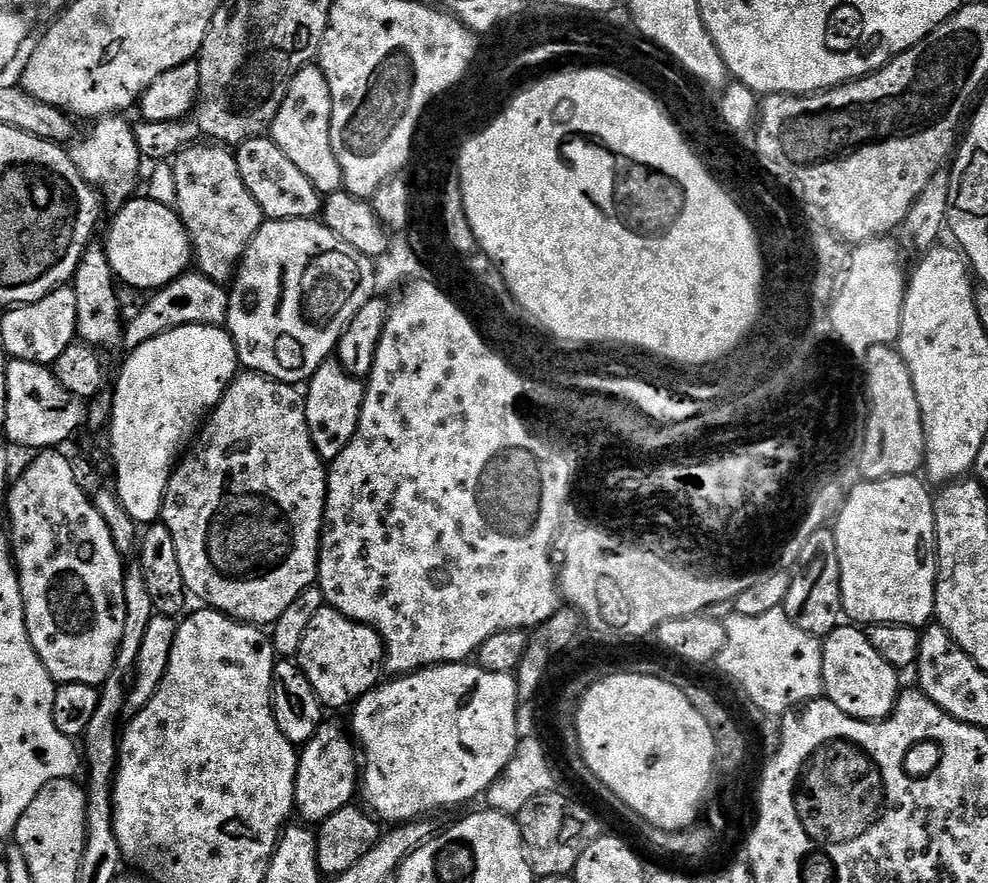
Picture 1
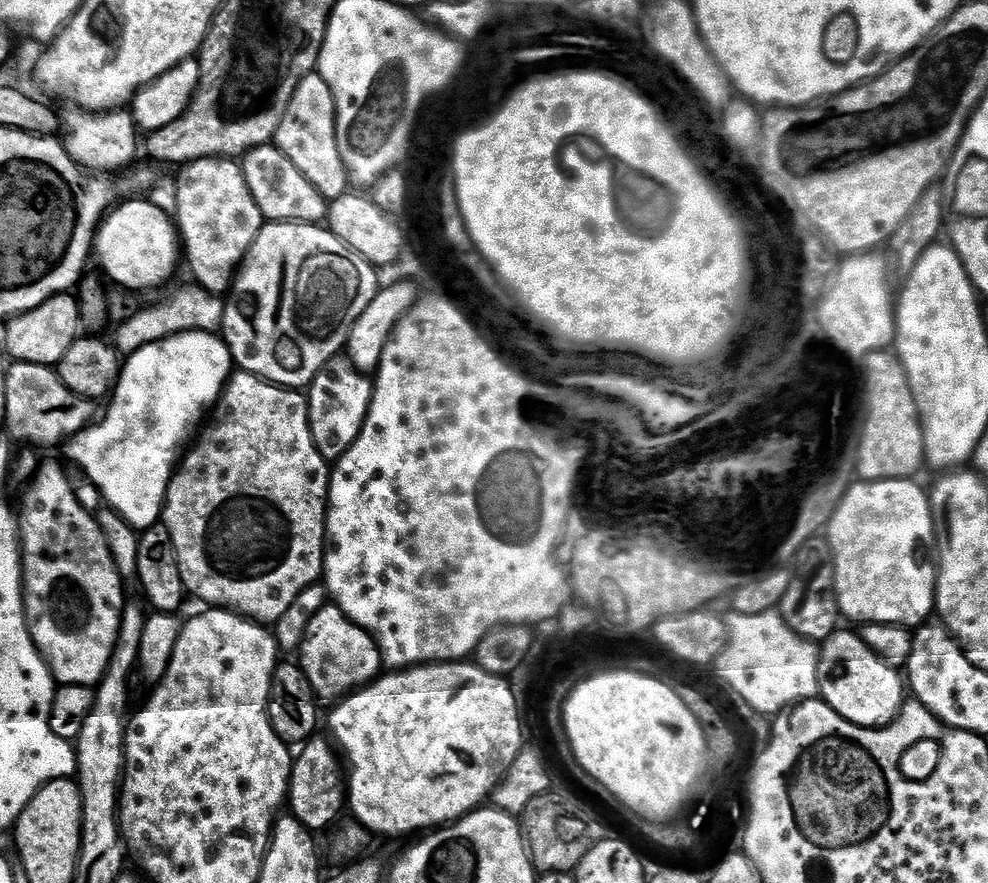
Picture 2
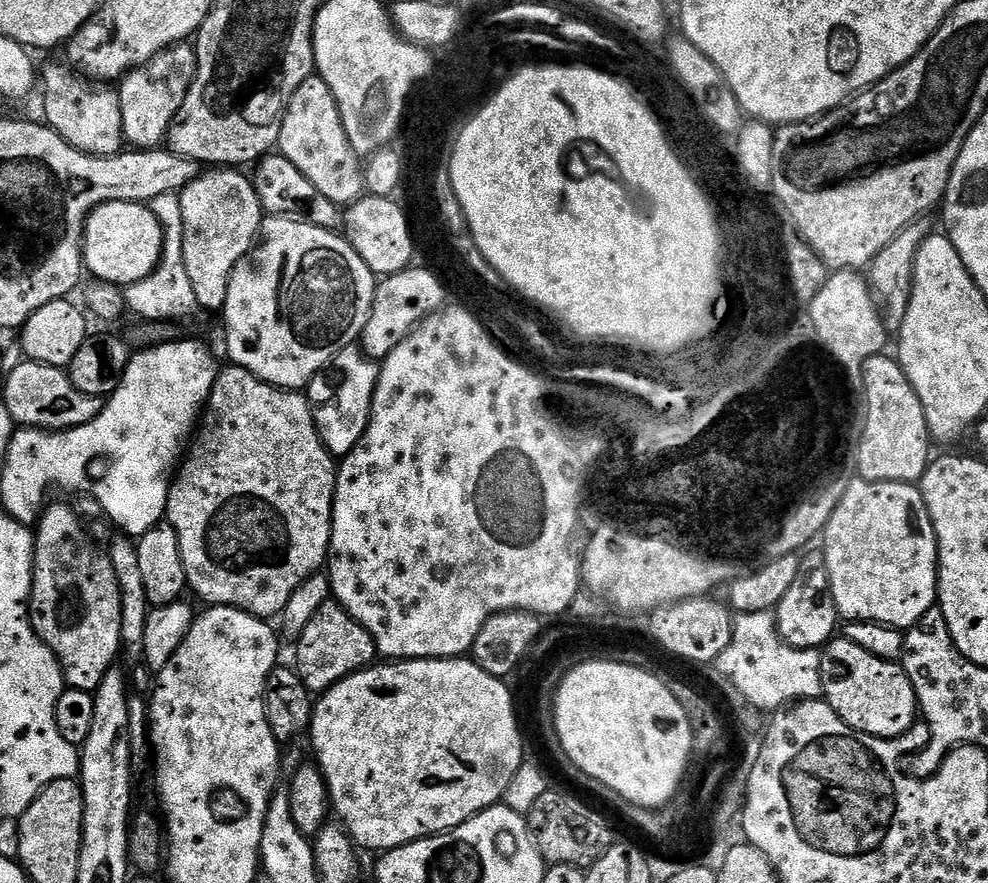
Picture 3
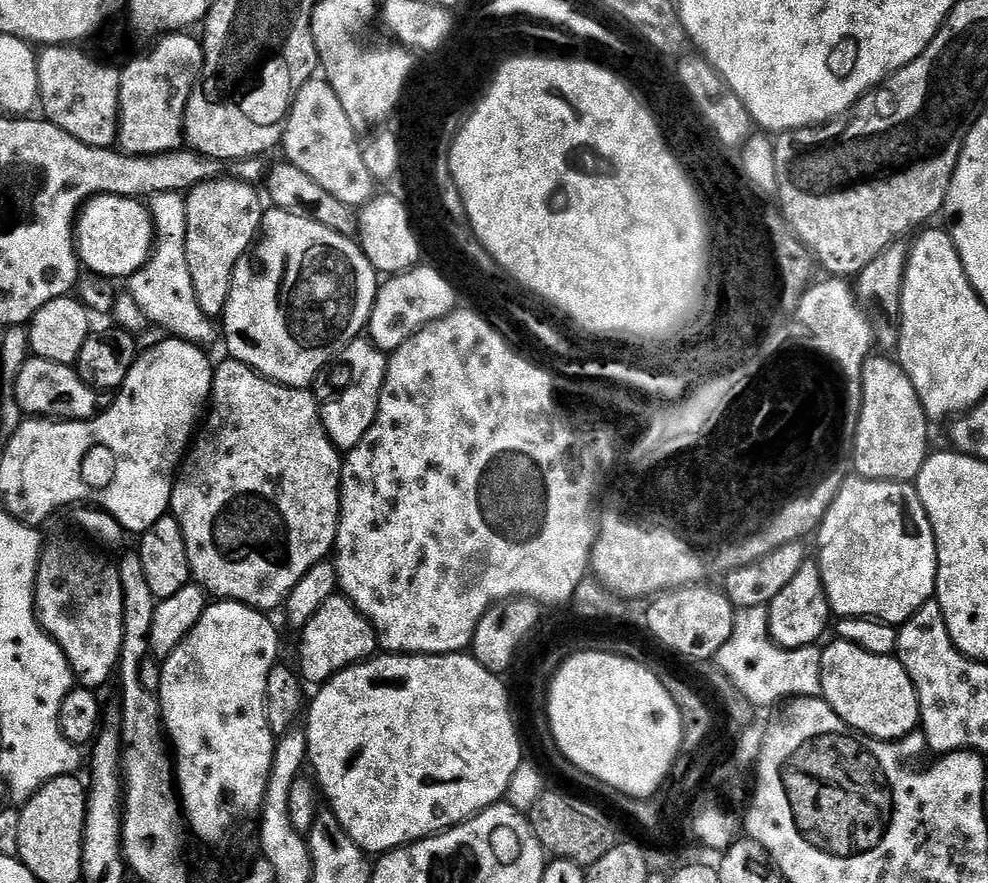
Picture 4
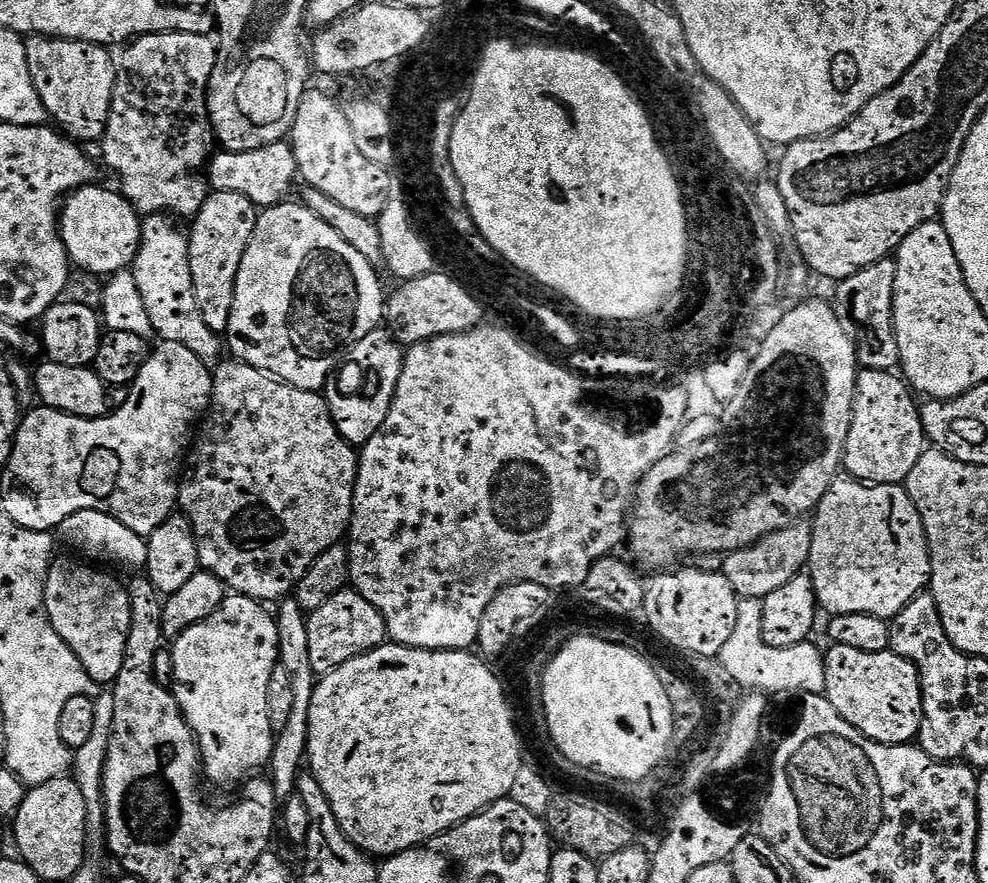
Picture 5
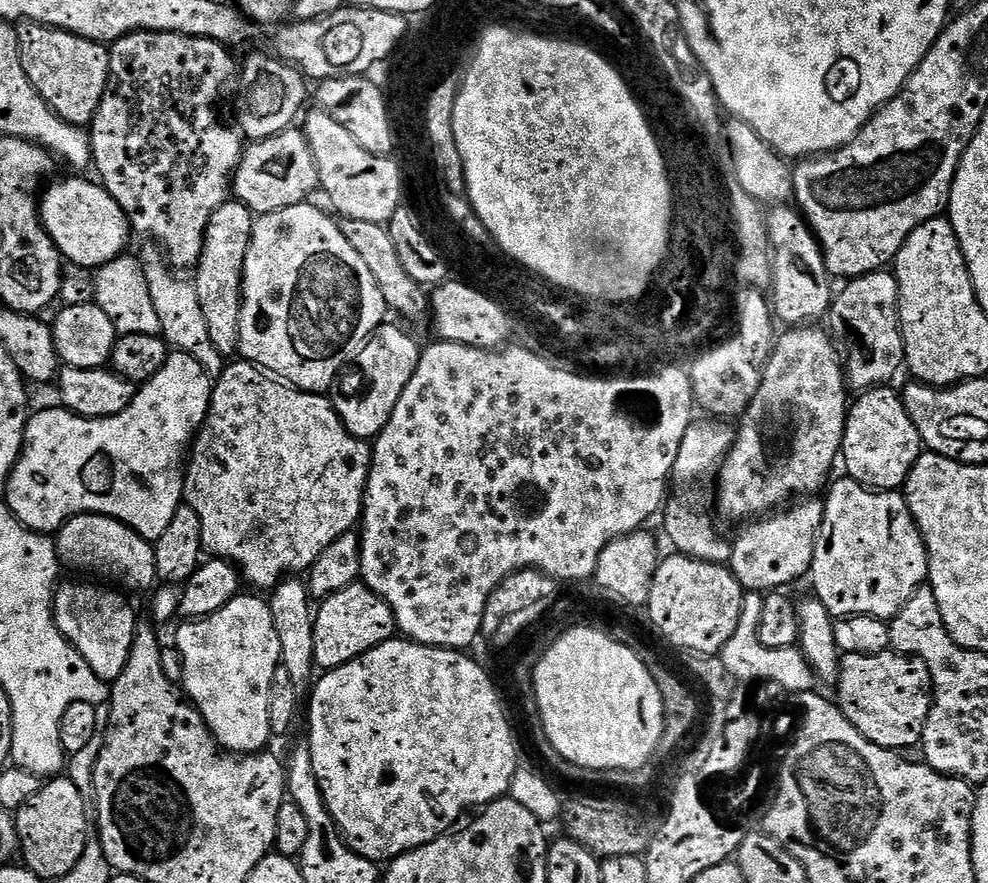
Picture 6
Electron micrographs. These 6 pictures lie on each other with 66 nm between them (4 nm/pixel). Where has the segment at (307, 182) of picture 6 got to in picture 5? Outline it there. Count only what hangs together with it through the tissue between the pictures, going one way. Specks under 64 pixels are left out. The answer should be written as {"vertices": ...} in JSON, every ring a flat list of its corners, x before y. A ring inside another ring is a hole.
{"vertices":[[287,141,271,143,258,150,244,152,216,153,206,166,206,179,213,191,240,193,250,198,258,208,272,207,281,203,287,196,293,182,297,181,299,172,291,145]]}

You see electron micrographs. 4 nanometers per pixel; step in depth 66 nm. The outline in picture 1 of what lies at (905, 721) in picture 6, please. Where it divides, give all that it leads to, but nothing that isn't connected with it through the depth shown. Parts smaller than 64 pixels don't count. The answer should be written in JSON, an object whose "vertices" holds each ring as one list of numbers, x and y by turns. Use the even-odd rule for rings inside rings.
{"vertices":[[856,626,835,628,822,640,823,695,856,720,885,720,896,706,902,684,896,681,897,669,891,668,870,646,867,631],[860,631,860,632,859,632]]}

